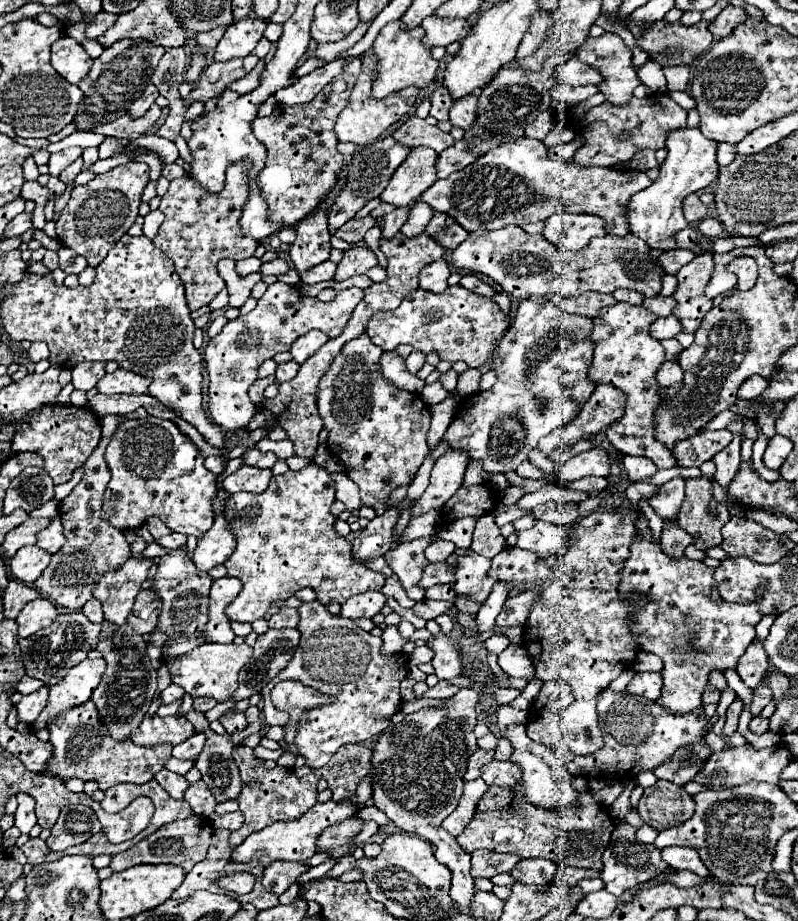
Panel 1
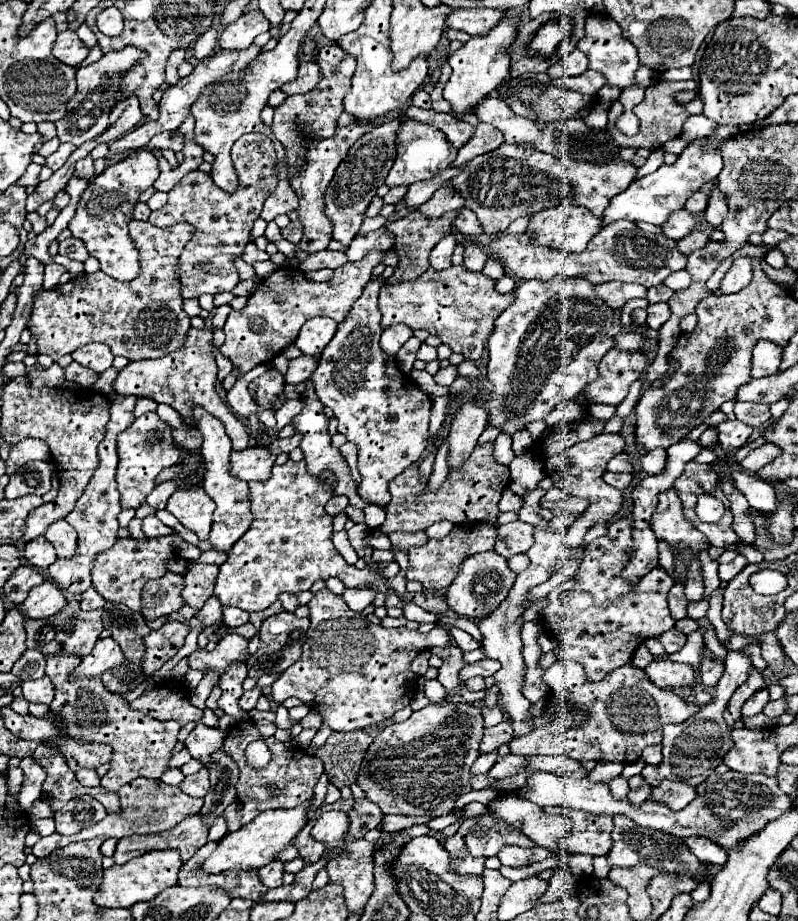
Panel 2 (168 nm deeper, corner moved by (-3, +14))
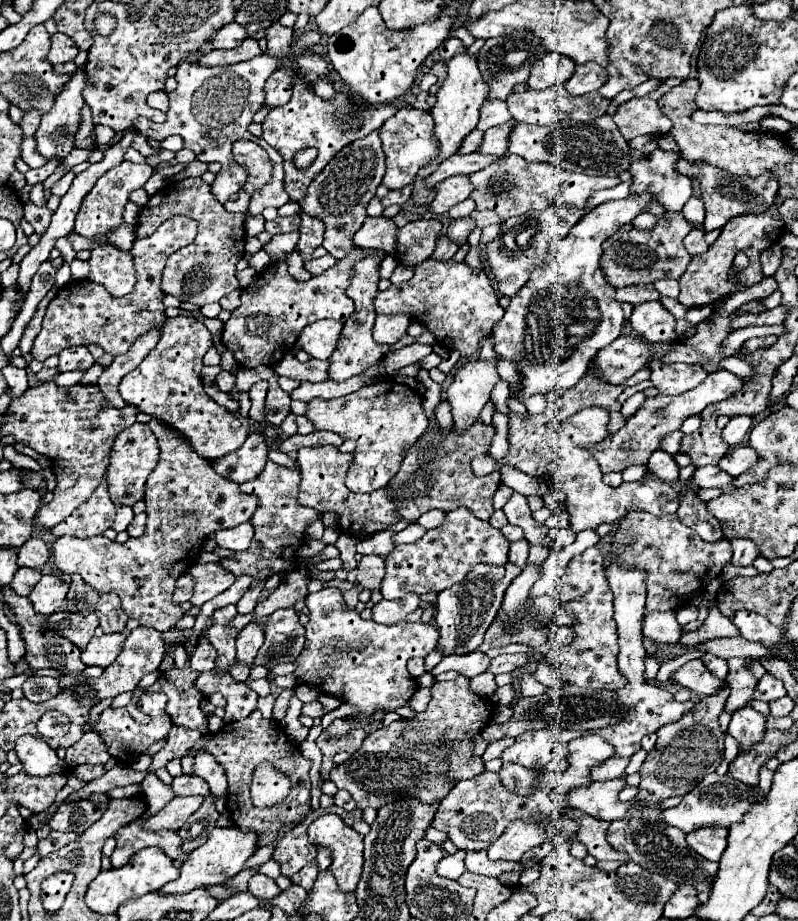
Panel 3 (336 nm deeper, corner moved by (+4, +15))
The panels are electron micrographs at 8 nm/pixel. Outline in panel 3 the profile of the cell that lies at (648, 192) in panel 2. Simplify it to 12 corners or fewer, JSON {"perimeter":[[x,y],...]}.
{"perimeter":[[658,198],[590,210],[494,324],[516,400],[572,388],[622,334],[602,244]]}

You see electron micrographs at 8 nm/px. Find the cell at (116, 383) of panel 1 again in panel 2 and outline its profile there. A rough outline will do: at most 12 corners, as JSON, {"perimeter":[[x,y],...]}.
{"perimeter":[[191,327],[181,349],[119,371],[119,395],[193,407],[221,419],[233,451],[247,427],[215,393],[213,329]]}

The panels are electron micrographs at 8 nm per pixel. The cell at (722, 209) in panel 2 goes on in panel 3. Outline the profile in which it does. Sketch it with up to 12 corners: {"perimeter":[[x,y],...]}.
{"perimeter":[[700,164],[706,218],[716,230],[738,214],[766,212],[778,180]]}

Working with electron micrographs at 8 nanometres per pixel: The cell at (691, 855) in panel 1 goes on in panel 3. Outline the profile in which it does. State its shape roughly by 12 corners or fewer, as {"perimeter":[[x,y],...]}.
{"perimeter":[[702,828],[686,842],[706,860],[720,862],[726,828]]}

